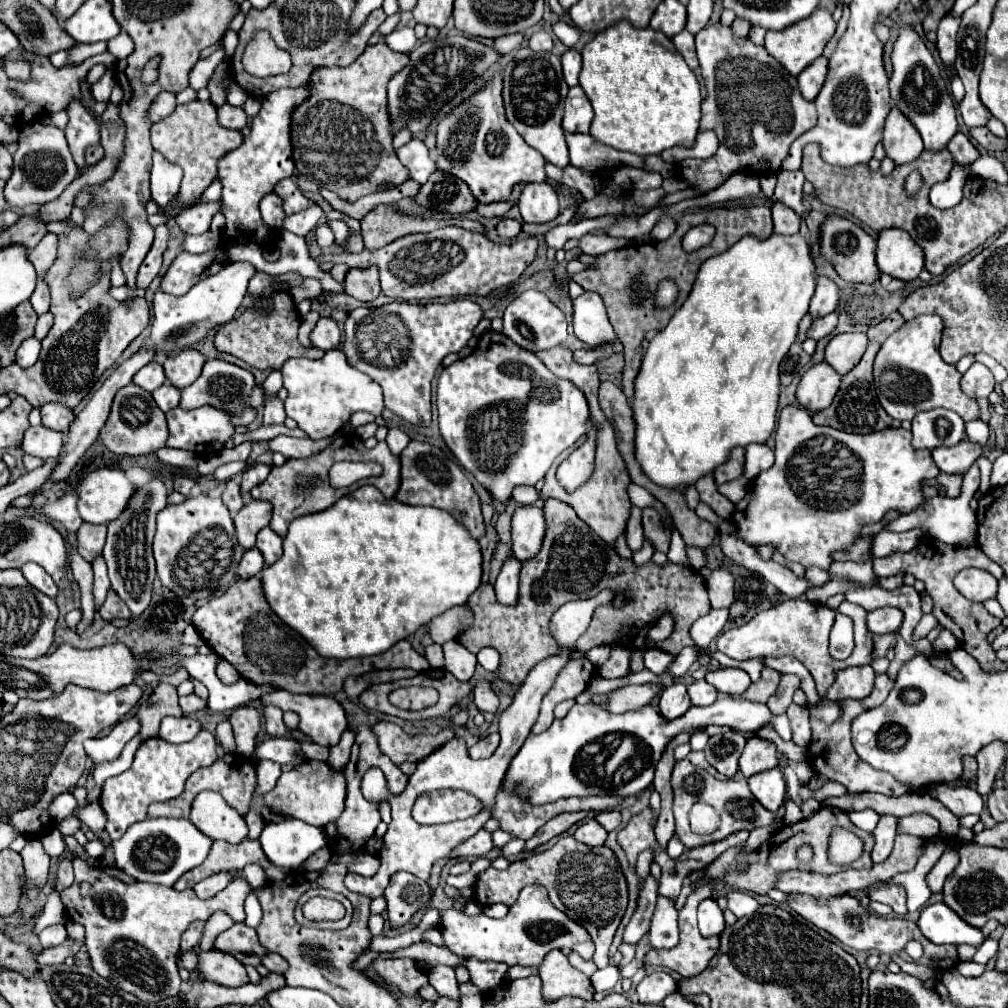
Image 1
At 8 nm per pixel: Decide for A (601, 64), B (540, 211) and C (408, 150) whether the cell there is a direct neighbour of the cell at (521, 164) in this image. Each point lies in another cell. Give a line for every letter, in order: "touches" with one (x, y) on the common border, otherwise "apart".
A: apart
B: touches (535, 182)
C: touches (434, 161)

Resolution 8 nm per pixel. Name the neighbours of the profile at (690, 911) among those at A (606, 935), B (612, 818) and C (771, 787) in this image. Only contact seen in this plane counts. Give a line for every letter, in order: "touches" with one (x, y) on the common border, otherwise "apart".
A: apart
B: apart
C: apart

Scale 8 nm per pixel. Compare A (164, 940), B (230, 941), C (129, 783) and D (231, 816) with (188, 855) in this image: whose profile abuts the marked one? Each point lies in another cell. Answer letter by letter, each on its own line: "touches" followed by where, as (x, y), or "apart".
A: touches (140, 880)
B: apart
C: touches (127, 829)
D: touches (200, 830)

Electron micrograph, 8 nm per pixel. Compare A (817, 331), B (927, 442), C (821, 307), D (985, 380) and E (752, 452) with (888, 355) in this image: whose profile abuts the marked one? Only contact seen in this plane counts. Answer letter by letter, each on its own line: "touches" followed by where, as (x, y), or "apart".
A: apart
B: touches (939, 407)
C: apart
D: touches (963, 391)
E: apart

